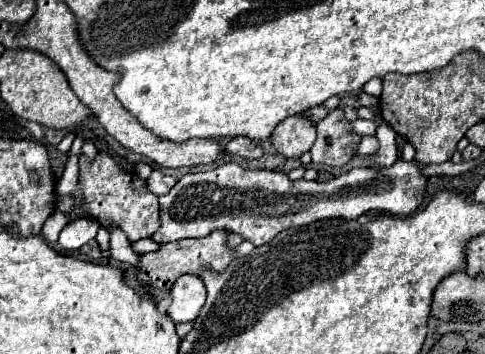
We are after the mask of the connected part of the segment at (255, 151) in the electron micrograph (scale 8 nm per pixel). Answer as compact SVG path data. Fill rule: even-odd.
M236 136L226 144L226 152L230 156L242 156L242 158L260 158L262 152L262 142L252 140L248 136Z

